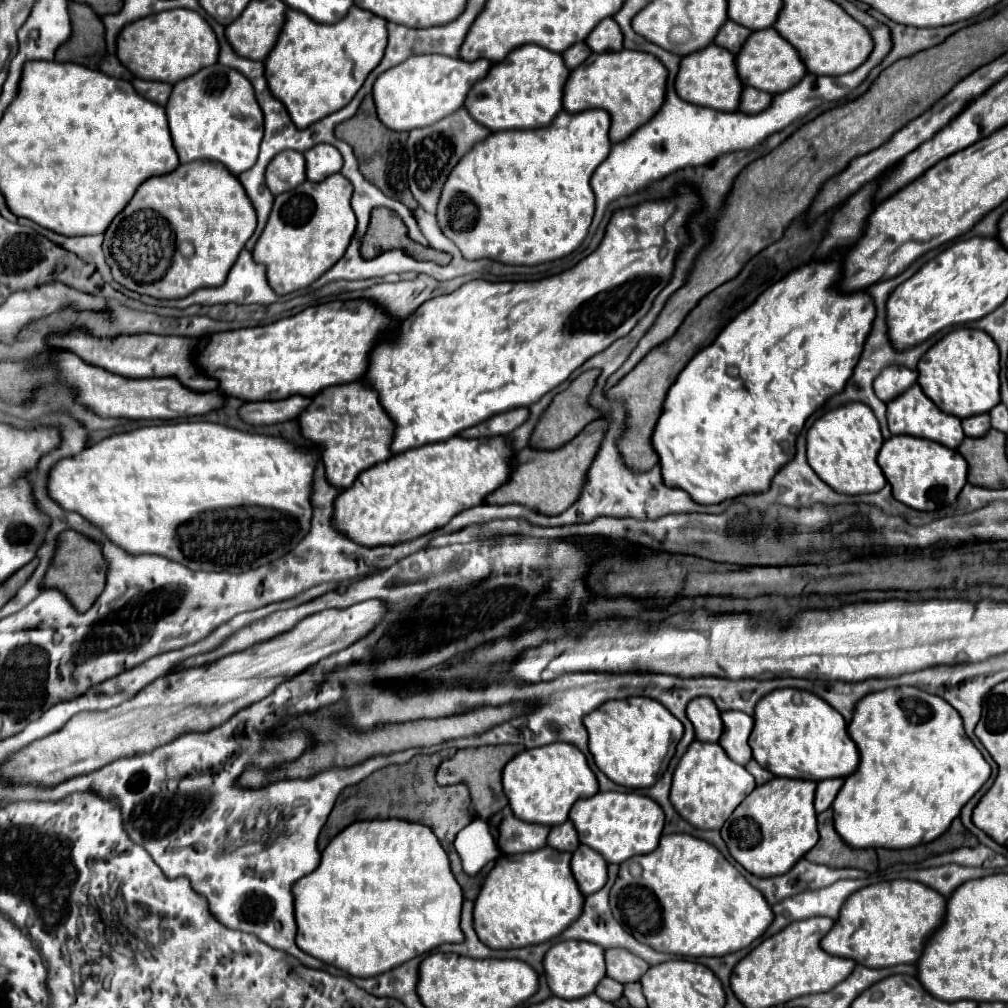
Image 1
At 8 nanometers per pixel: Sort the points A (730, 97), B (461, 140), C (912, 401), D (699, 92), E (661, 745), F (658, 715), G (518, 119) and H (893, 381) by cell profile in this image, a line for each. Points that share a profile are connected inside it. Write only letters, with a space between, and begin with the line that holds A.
A D
B
C
E F
G
H

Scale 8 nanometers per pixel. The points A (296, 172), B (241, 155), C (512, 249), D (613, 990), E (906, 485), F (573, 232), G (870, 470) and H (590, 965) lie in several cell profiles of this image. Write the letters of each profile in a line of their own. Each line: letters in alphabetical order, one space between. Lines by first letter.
A
B
C F
D
E
G
H

